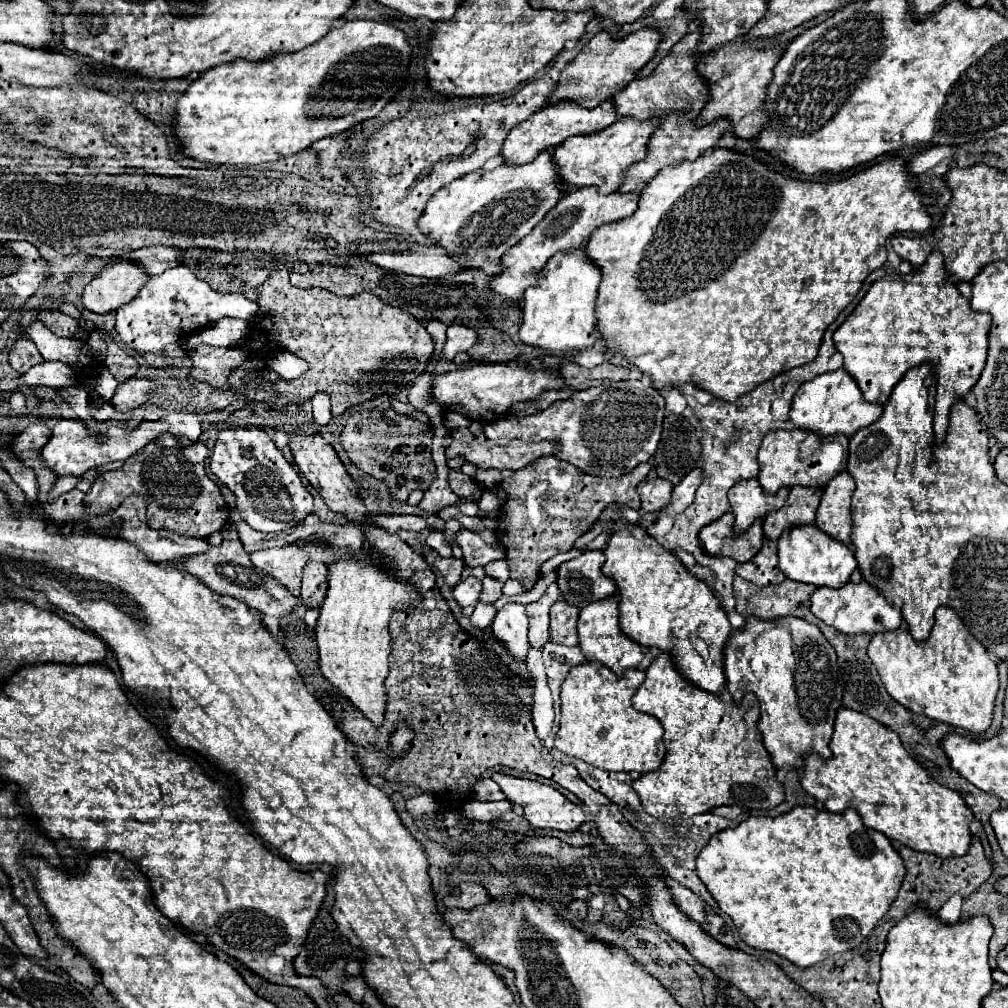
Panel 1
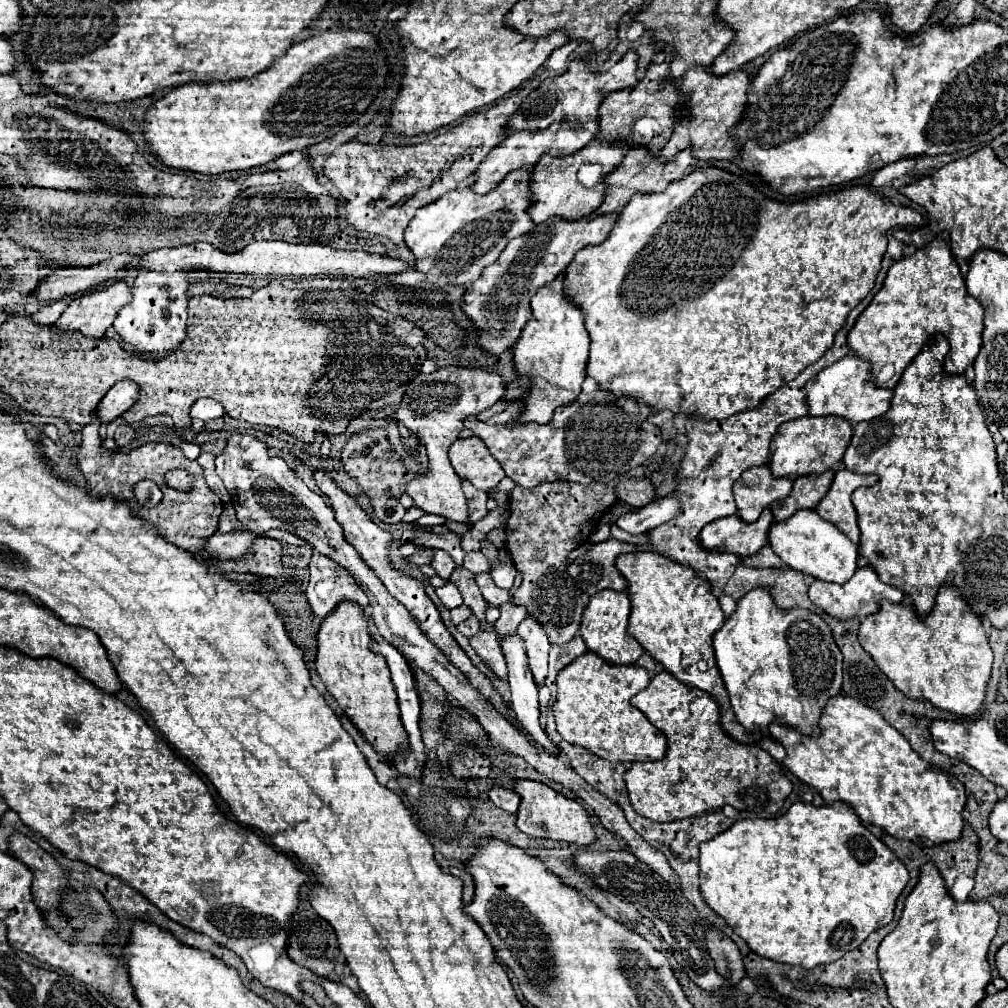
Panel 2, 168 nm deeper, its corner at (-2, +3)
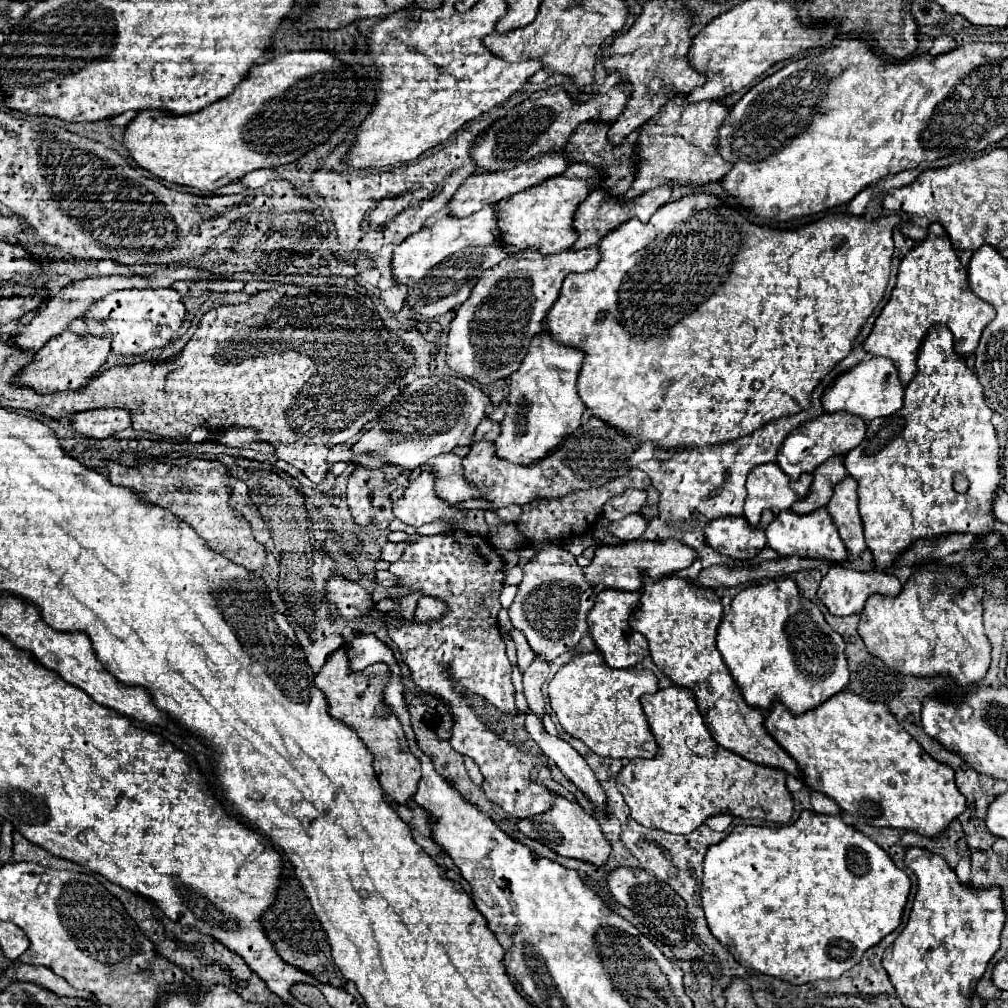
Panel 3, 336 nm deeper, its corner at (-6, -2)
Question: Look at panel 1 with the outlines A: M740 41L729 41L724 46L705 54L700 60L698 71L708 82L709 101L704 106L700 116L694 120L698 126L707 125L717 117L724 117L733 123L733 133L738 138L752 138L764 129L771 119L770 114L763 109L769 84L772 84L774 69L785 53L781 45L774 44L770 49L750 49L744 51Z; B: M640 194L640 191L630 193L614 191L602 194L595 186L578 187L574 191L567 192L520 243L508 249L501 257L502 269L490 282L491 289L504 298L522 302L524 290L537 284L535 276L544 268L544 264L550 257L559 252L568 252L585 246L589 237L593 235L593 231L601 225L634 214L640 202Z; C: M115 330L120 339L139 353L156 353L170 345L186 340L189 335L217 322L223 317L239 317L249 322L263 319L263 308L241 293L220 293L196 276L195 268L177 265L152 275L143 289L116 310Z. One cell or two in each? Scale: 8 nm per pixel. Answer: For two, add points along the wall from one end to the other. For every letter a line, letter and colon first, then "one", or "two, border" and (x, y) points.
A: one
B: one
C: one

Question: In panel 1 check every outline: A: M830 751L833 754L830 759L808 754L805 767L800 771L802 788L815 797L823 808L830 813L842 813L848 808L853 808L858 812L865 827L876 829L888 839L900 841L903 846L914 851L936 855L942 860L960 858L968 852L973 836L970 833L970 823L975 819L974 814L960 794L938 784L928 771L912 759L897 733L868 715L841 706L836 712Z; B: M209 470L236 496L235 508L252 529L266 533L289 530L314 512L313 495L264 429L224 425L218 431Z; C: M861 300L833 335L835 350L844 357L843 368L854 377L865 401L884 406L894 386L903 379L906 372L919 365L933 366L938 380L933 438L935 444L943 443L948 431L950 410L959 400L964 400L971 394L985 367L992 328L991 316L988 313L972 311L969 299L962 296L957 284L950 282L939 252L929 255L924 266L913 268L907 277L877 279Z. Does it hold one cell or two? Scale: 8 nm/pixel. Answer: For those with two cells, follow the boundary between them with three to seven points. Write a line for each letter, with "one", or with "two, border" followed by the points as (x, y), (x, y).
A: one
B: one
C: one

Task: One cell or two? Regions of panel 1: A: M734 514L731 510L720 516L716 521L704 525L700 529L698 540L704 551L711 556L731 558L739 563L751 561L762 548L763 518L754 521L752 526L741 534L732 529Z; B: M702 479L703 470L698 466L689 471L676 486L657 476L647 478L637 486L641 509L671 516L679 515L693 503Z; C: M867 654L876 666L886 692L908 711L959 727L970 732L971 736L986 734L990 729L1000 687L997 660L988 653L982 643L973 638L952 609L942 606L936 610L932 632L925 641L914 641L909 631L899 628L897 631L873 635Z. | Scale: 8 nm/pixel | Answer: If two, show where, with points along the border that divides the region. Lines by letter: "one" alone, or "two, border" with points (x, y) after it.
A: one
B: two, border (674, 485), (670, 502), (660, 513)
C: one

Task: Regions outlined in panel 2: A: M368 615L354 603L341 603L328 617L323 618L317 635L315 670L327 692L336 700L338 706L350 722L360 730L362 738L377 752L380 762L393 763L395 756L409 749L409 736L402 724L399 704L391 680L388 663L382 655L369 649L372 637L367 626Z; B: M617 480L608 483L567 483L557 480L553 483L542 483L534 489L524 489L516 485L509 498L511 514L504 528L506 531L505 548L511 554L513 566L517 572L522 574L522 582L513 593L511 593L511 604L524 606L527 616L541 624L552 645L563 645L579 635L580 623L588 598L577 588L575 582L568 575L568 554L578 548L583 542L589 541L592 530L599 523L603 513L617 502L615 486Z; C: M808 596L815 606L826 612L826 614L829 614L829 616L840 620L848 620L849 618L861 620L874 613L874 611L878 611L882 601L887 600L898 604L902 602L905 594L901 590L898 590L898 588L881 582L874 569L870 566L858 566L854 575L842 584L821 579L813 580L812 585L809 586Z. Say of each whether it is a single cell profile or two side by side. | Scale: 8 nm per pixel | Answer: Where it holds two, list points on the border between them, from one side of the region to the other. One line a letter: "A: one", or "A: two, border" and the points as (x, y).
A: one
B: one
C: one

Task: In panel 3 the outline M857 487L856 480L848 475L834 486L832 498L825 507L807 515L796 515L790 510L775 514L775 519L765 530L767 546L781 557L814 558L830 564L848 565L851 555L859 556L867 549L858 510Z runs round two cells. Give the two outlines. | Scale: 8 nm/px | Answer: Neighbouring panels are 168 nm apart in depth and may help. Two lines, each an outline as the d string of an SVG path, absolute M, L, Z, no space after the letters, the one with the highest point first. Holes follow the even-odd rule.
M848 475L834 486L832 498L825 506L852 556L859 556L867 549L863 522L858 510L857 487L856 480Z
M825 507L807 515L796 515L790 510L780 511L775 514L775 519L766 527L765 537L767 546L774 549L781 557L814 558L837 565L850 563L851 554L846 549L844 541L838 534L838 528L834 525L832 517Z

